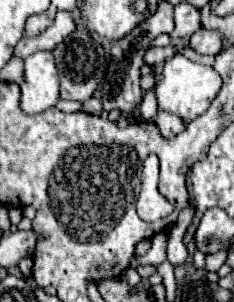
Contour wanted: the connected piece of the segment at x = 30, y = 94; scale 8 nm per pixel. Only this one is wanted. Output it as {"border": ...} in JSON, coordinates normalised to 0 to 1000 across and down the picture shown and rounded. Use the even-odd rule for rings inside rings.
{"border":[[[150,172],[107,192],[107,265],[90,278],[90,358],[167,377],[252,331],[252,232],[218,172]]]}

